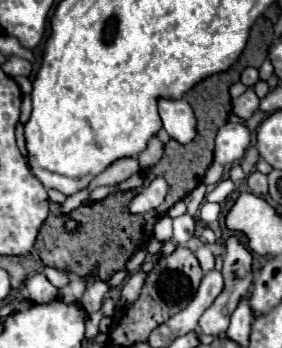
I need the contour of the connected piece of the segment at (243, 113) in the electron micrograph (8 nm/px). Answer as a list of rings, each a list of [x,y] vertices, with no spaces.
[[[248,88],[240,98],[236,98],[236,100],[232,102],[232,112],[234,112],[238,118],[248,120],[248,118],[258,110],[258,106],[260,106],[260,100],[258,100],[256,92],[254,92],[252,88]]]

